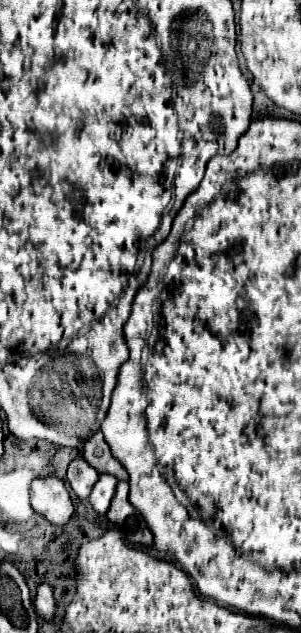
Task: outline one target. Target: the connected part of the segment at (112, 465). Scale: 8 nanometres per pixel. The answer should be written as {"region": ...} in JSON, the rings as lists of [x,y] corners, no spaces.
{"region":[[[96,432],[94,436],[90,436],[84,444],[84,460],[96,468],[96,472],[104,472],[110,476],[116,476],[118,480],[128,480],[128,474],[124,470],[122,464],[118,464],[118,460],[114,460],[110,448],[104,442],[102,432]]]}

